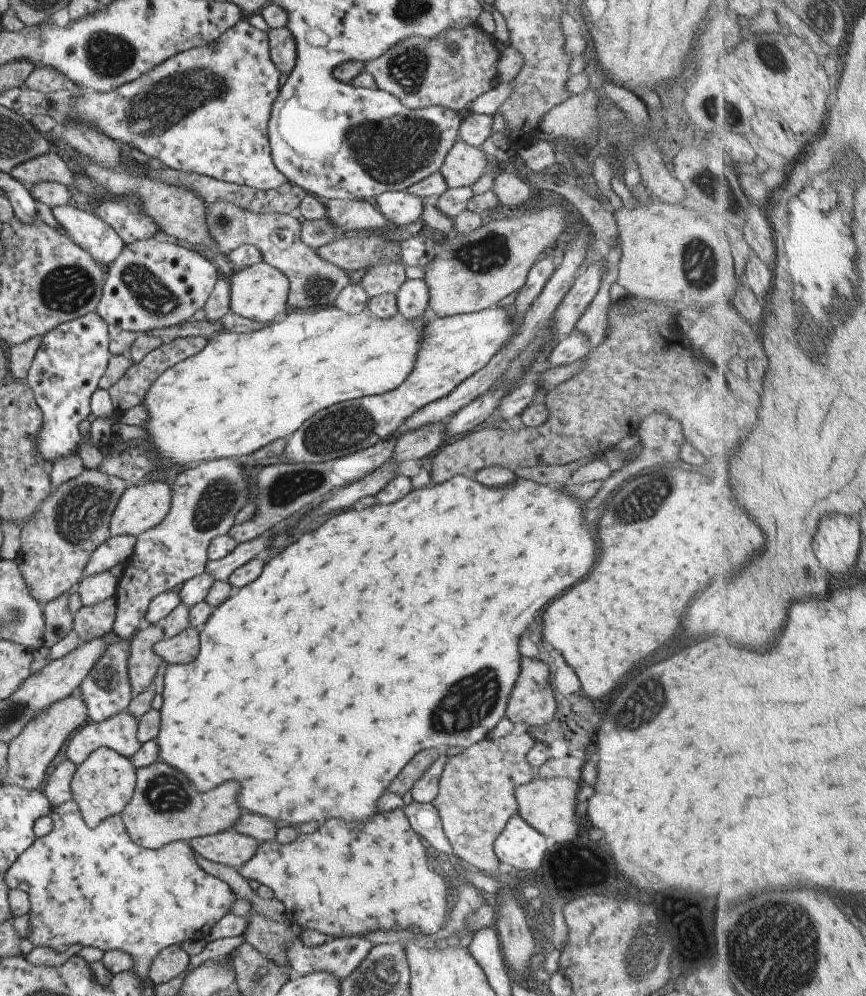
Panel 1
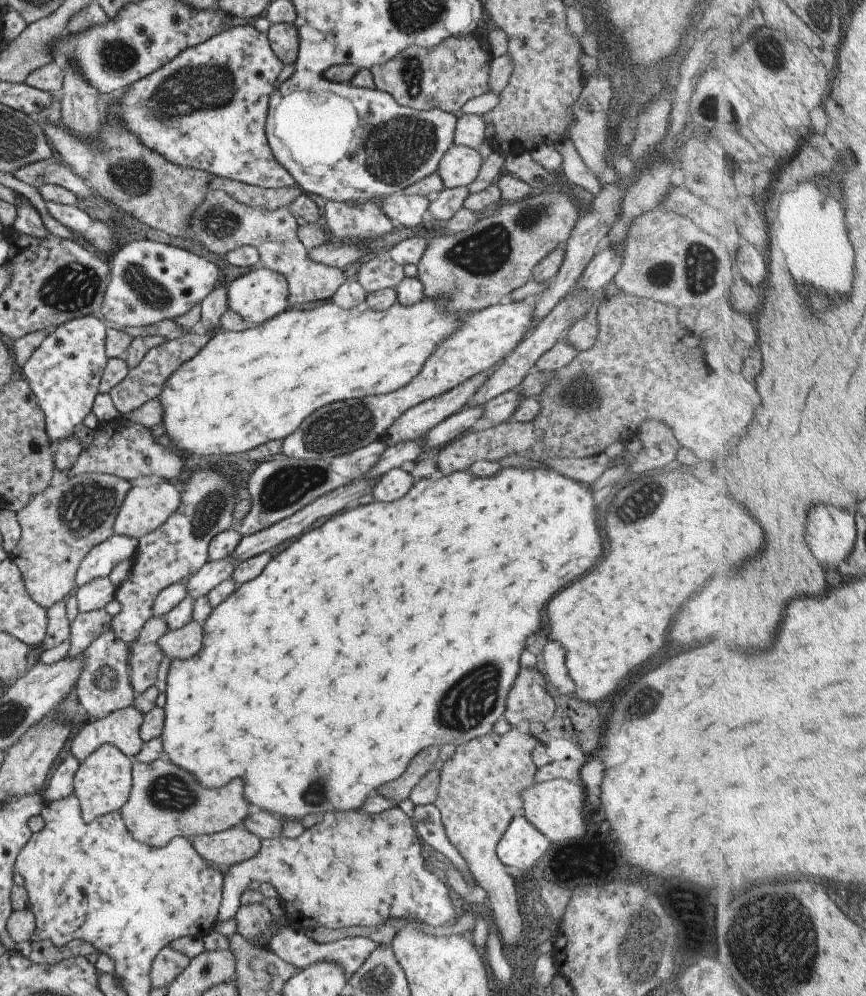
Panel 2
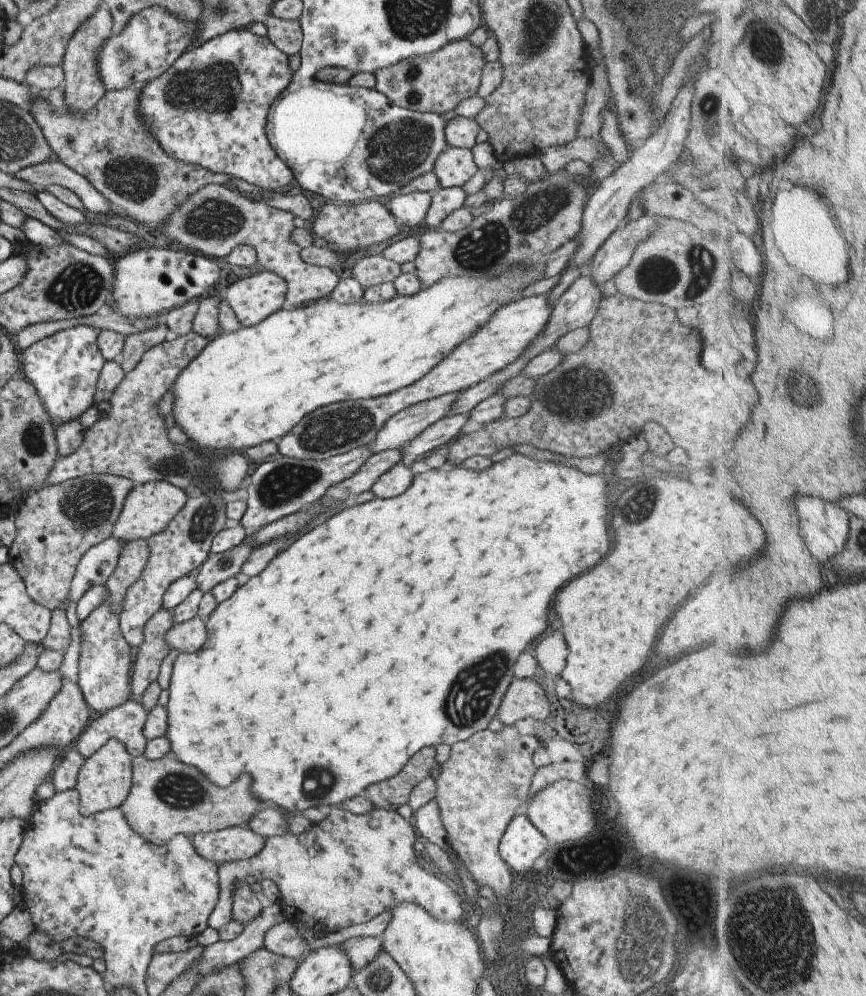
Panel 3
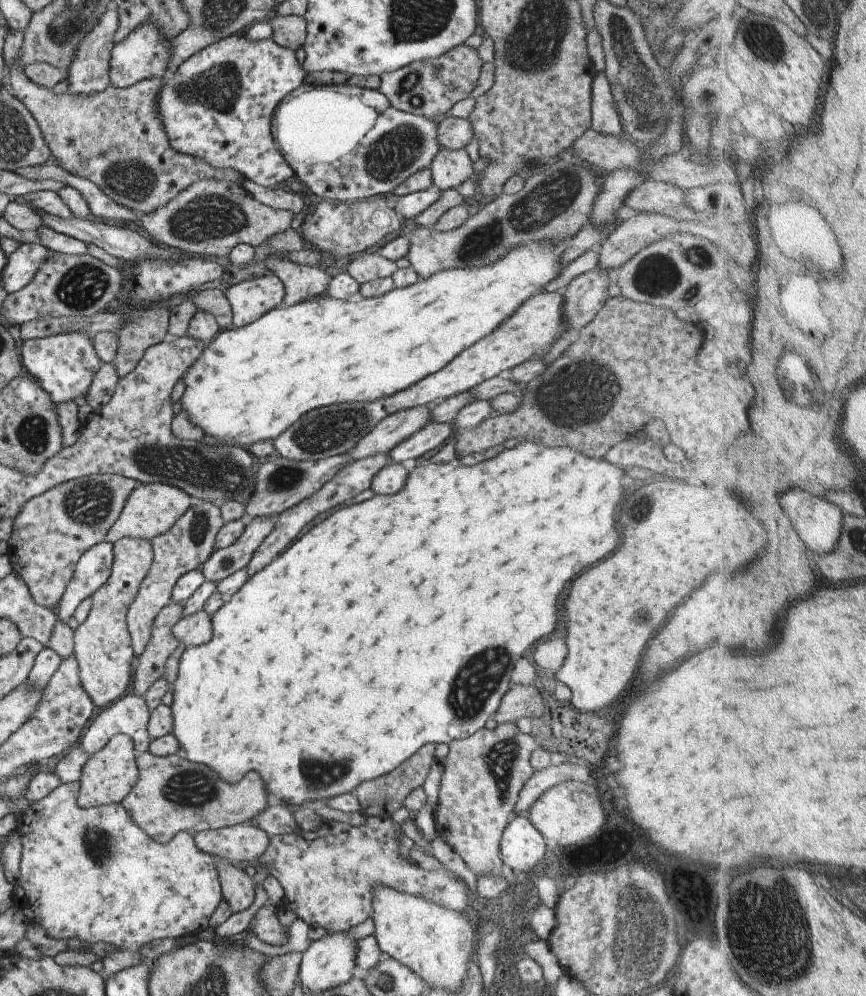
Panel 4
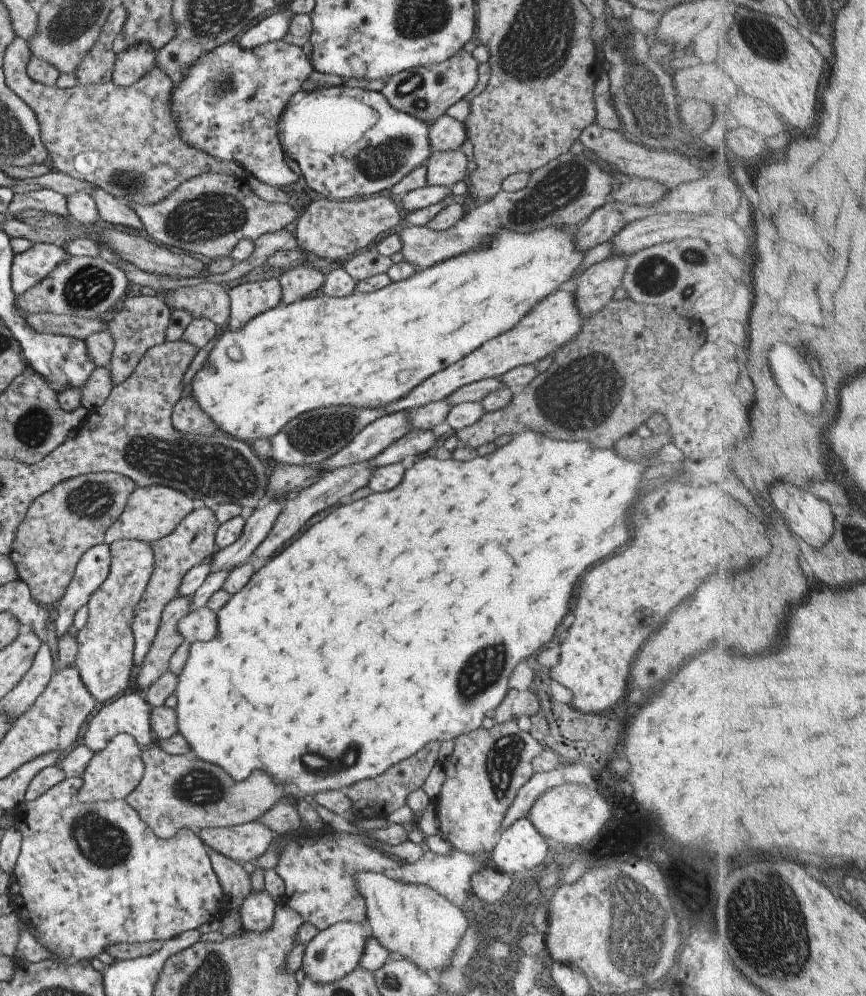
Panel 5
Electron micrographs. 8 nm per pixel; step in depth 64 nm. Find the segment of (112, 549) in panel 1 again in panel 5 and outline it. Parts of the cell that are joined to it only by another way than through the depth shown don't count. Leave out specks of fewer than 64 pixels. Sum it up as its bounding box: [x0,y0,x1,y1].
[55,542,109,638]

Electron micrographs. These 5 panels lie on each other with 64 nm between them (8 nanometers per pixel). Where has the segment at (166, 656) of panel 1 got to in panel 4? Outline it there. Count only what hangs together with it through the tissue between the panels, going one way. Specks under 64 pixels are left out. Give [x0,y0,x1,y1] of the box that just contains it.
[171,611,211,648]

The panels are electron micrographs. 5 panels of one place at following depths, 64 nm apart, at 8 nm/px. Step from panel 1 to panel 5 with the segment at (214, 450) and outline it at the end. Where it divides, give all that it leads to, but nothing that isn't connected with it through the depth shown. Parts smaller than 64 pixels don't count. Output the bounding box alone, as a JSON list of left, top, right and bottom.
[189,226,584,445]

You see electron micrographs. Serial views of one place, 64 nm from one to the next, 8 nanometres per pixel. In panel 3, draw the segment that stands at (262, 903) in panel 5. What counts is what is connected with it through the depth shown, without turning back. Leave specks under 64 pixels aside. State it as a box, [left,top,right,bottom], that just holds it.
[263,920,317,963]

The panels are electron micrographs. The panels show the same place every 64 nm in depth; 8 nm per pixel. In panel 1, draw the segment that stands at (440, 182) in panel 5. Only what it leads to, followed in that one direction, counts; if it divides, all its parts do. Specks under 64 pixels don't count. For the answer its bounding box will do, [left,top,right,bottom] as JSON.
[437,139,489,189]

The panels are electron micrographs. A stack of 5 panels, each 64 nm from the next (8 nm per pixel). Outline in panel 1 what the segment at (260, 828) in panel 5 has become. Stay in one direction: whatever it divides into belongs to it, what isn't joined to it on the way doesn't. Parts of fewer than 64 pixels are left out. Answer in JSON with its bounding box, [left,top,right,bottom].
[189,828,257,869]

